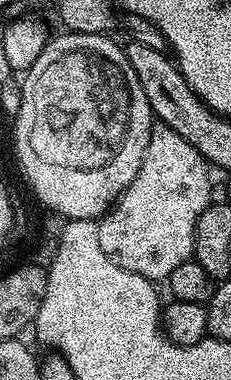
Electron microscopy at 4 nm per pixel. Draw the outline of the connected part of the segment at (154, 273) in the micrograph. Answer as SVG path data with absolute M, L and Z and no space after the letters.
M152 127L149 146L145 150L141 170L137 170L137 178L133 178L133 182L115 201L111 211L98 221L101 250L105 250L107 257L125 270L141 274L152 282L166 281L173 270L177 270L177 266L194 257L197 218L201 218L201 214L213 200L210 171L212 169L206 158L189 142L185 142L181 134L177 134L172 128Z

